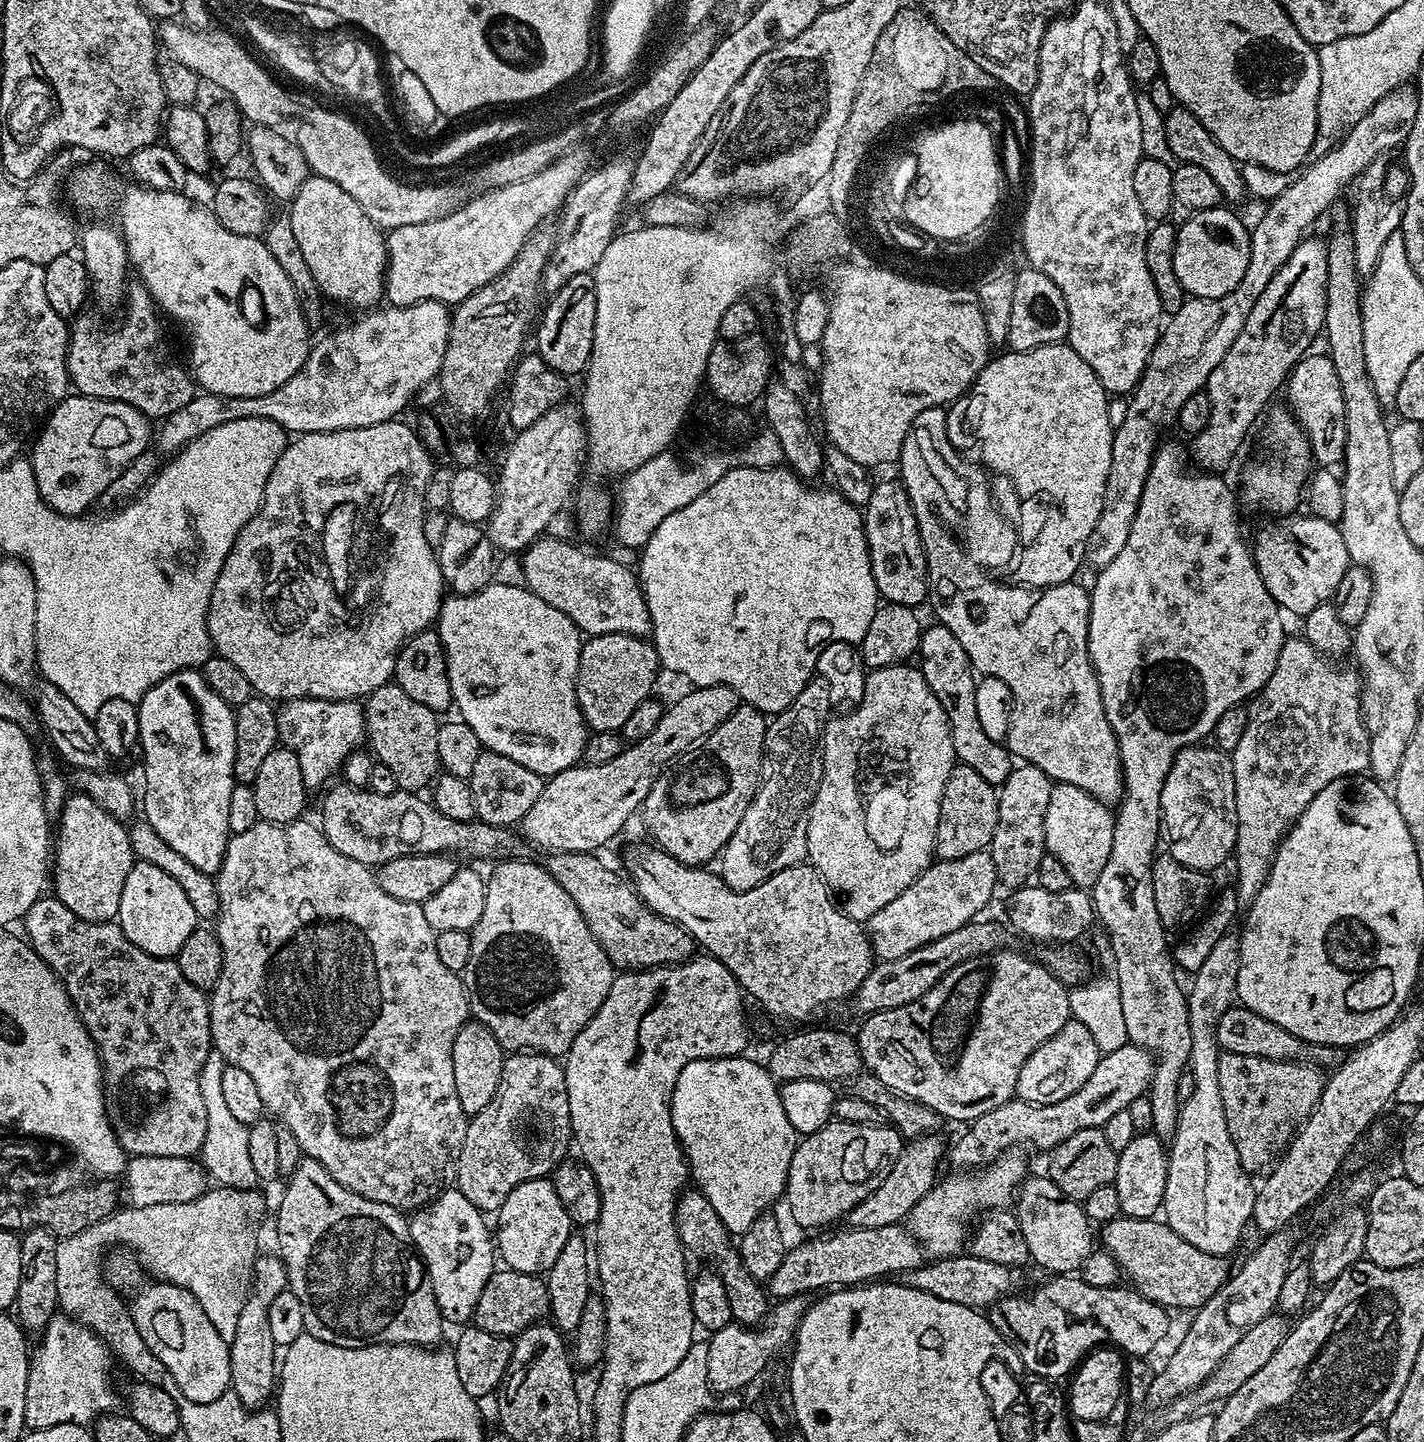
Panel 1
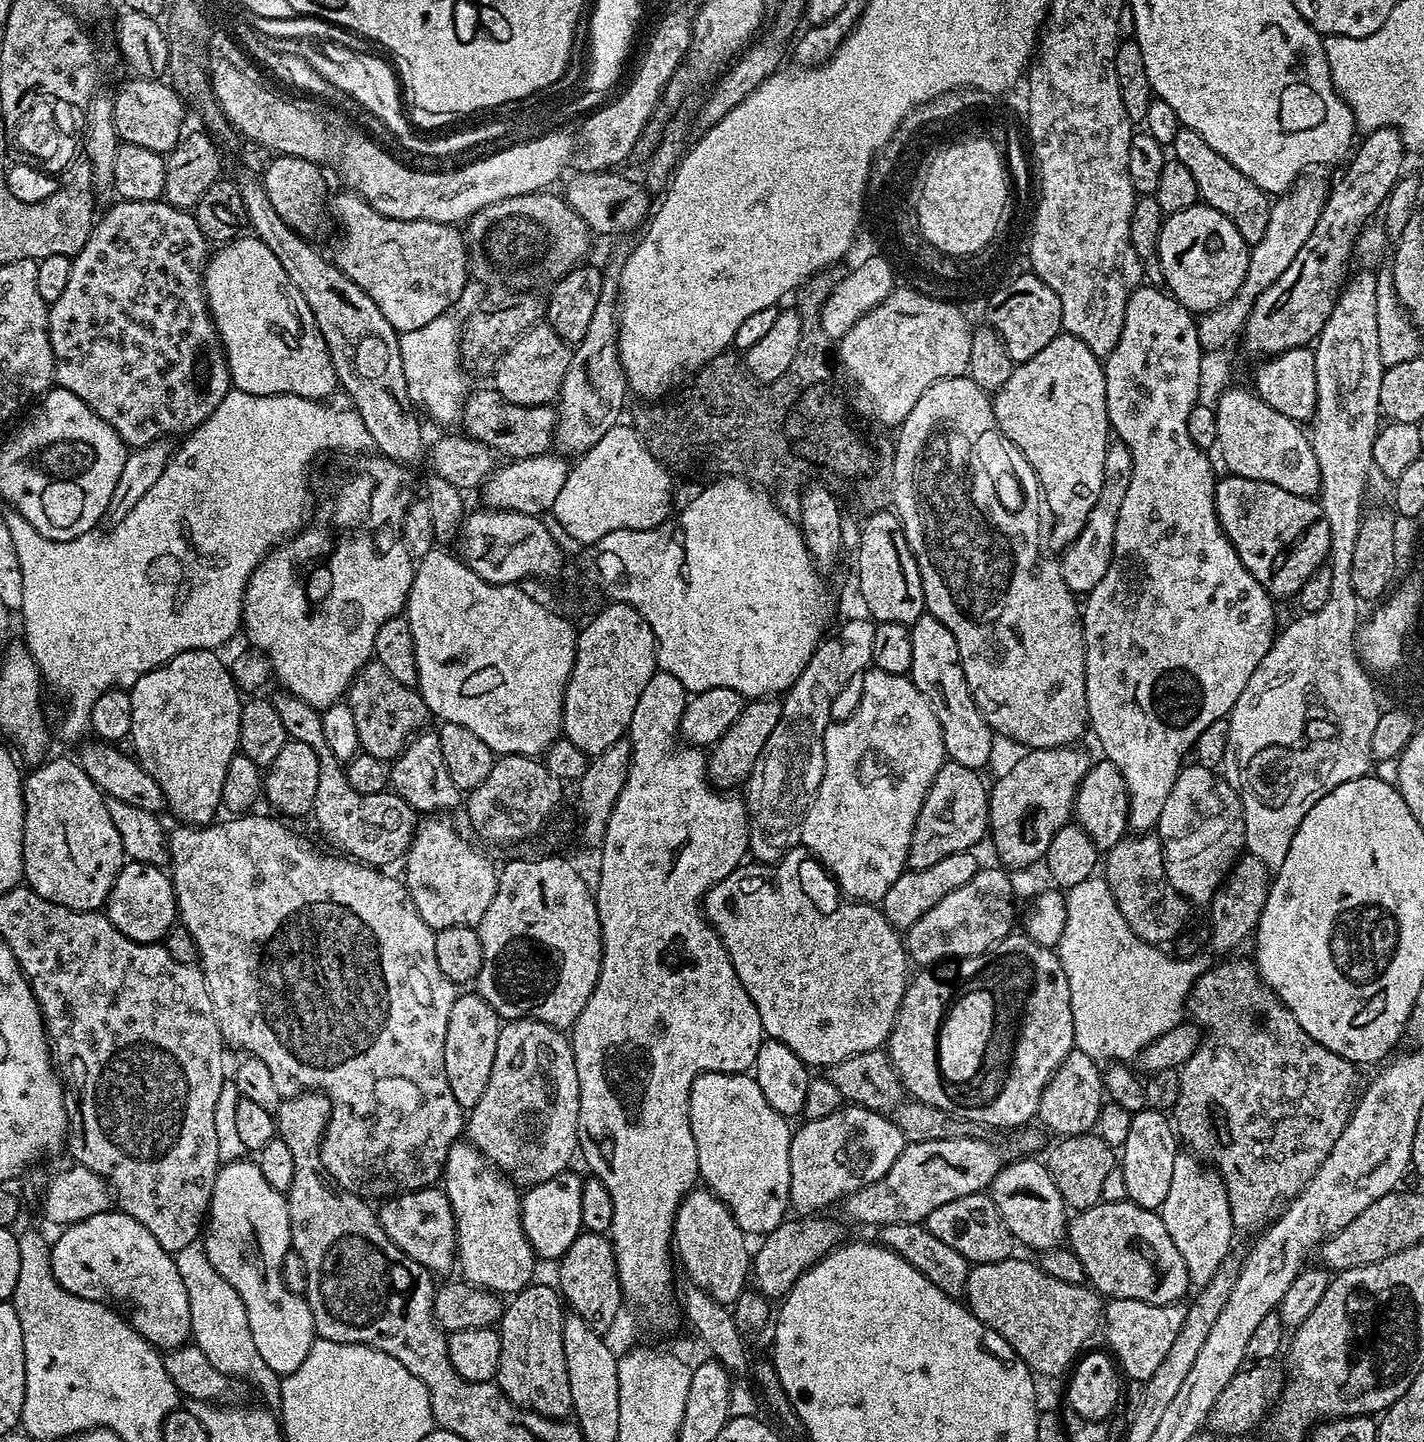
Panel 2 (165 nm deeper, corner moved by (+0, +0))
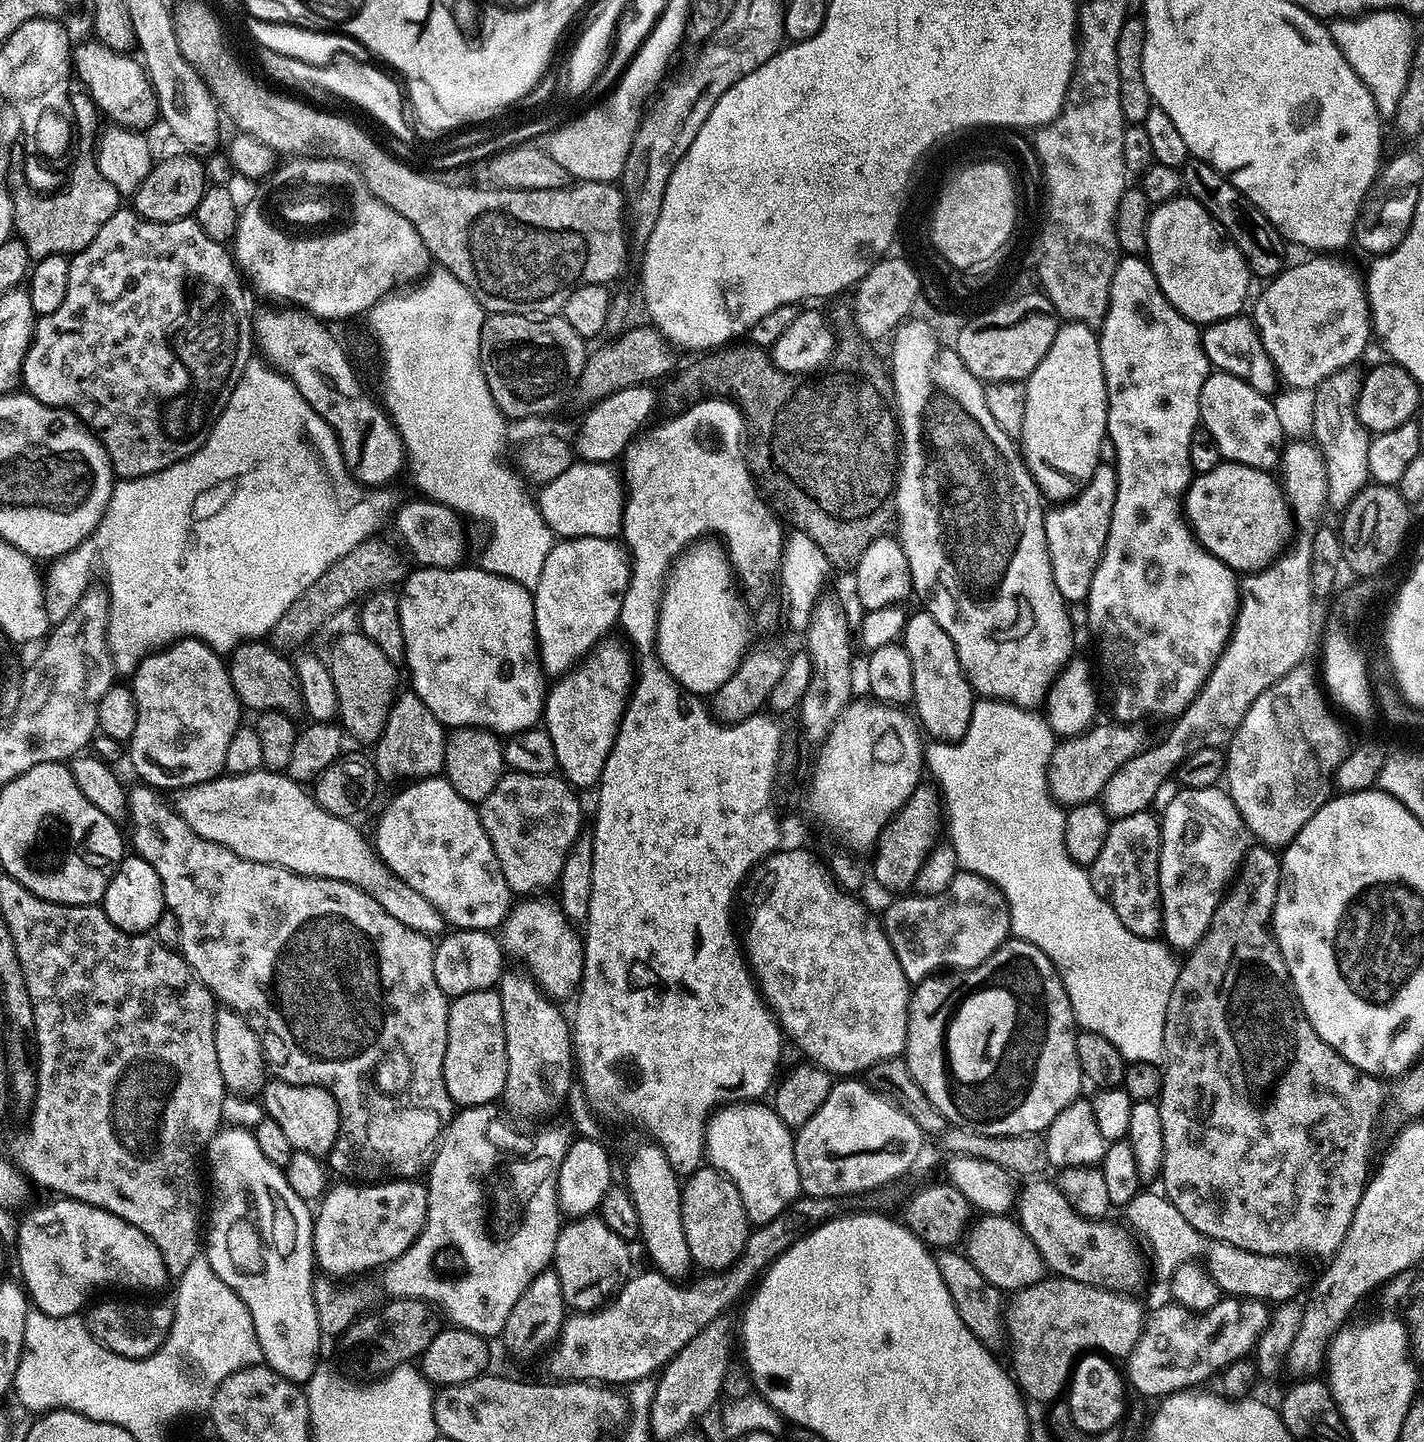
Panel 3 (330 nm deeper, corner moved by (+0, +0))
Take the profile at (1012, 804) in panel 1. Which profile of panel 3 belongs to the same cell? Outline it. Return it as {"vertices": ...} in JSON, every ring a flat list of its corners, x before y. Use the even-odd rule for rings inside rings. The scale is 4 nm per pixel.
{"vertices":[[1136,722,1093,723,1079,736,1069,736,1057,743,1048,763,1048,788,1061,806,1092,802,1103,793,1104,784,1130,758,1146,747,1144,732]]}

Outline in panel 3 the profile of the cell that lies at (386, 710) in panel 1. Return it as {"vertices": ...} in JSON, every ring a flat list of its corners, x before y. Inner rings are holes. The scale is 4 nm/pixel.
{"vertices":[[359,630,342,633,333,642,332,657,327,657,326,663,330,670,330,678,334,682,334,694,338,694,339,723,351,739,353,736,354,739,371,745,382,734,389,710,398,695,398,687,396,688,397,665,390,658,386,658,386,654,382,654,382,650,378,650,378,646,374,646,374,642,370,642,370,638,366,638,364,633]]}

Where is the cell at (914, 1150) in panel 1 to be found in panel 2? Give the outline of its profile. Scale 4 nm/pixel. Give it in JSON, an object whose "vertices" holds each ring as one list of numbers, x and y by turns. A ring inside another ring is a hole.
{"vertices":[[804,1214,800,1220,785,1218,773,1232,767,1233,759,1241,760,1249,755,1249,750,1272,755,1287,763,1296,783,1298,794,1286,797,1278,814,1267,826,1254,830,1254,845,1243,844,1228,836,1220,827,1220,824,1214],[776,1296,776,1297,775,1297]]}

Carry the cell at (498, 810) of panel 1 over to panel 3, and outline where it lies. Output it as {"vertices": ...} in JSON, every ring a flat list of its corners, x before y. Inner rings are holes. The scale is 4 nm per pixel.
{"vertices":[[509,771,490,790,490,794,480,801,478,811,480,821,494,846,494,854,502,866,502,874,506,882,516,894,540,894,543,888,548,888,557,883,562,874,562,866,566,866,566,854,581,839,580,832,580,800,577,789,564,779,563,775,553,774,522,774]]}

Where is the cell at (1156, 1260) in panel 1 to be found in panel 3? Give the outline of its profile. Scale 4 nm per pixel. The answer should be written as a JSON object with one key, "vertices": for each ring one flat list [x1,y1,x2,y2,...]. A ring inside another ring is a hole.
{"vertices":[[1032,1178,1027,1181,1028,1184,1019,1189,1018,1199,1014,1205,1015,1219,1020,1221,1022,1230,1038,1246,1038,1254,1042,1254,1045,1269,1049,1273,1065,1280,1082,1282,1083,1284,1093,1284,1099,1288,1110,1288,1117,1292,1128,1292,1136,1290,1144,1280,1144,1268,1146,1272,1146,1260,1141,1254,1142,1248,1133,1238,1129,1229,1123,1223,1111,1224,1111,1219,1088,1220,1084,1216,1079,1216,1072,1209,1070,1202,1062,1198,1058,1186,1051,1179]]}

